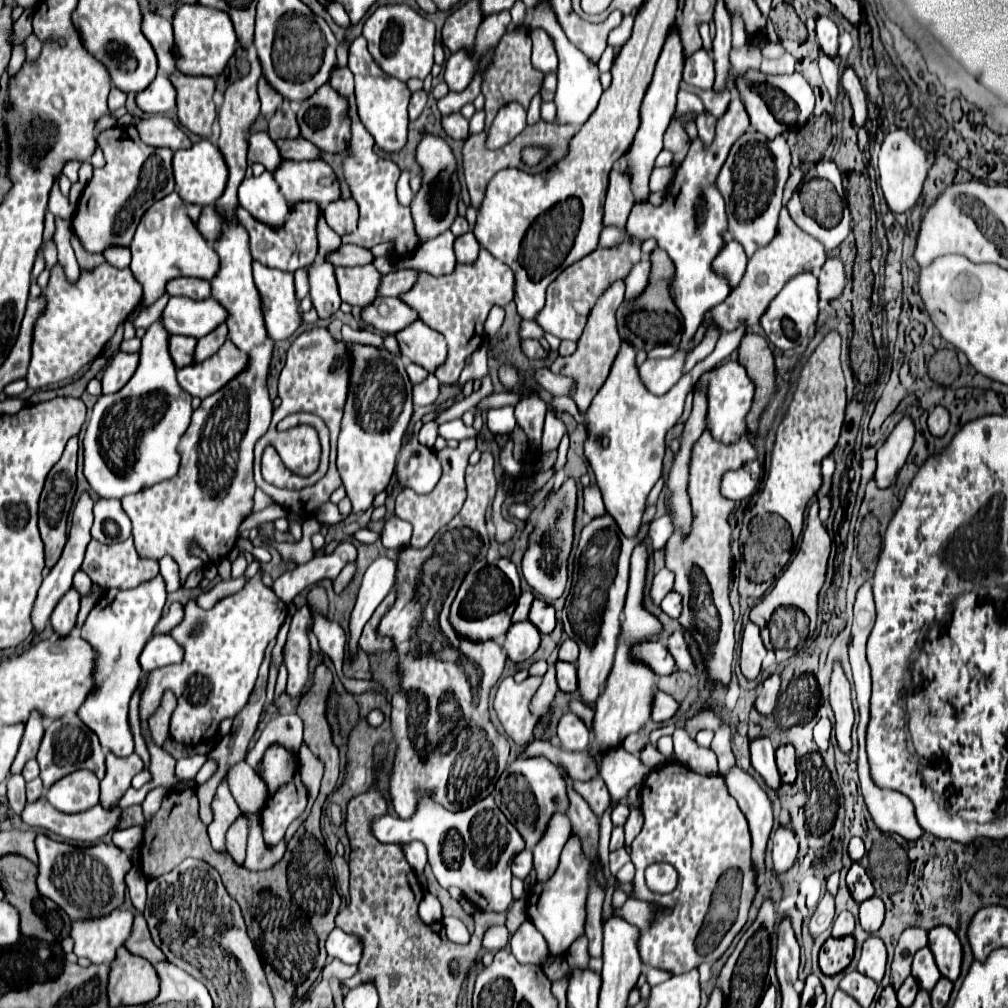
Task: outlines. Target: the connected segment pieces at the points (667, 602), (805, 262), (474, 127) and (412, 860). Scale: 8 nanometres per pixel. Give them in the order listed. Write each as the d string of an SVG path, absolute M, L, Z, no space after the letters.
M672 590L664 600L662 600L662 610L672 616L672 618L680 618L680 610L682 610L682 598L680 594L676 594L676 590Z
M782 208L778 234L774 236L774 240L768 246L756 250L756 254L748 260L748 270L746 270L742 282L738 284L738 288L732 290L730 296L722 304L712 308L714 320L720 324L720 328L724 332L732 332L738 326L756 330L760 326L760 314L764 314L764 310L768 310L768 302L772 302L772 298L776 298L776 294L784 288L784 282L788 282L788 278L794 278L796 274L812 272L816 266L820 270L824 266L824 262L826 262L826 248L810 234L804 234L804 230L800 230L792 222L788 210Z
M484 110L476 111L469 121L470 136L478 134L483 131L485 127L486 114Z
M412 842L408 846L402 846L404 856L408 860L408 864L414 868L416 874L424 874L424 866L428 864L428 854L426 854L426 846L422 842Z

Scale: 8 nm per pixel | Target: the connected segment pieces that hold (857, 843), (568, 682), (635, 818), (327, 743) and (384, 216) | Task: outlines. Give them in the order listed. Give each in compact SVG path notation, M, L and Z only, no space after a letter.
M852 838L850 840L850 846L848 846L848 852L850 852L850 858L854 860L854 862L858 862L862 856L864 856L864 842L860 840L860 838Z
M556 662L556 678L562 692L576 692L576 666L568 662Z
M634 808L634 810L630 812L630 816L628 816L626 824L624 824L624 830L626 830L626 846L630 846L632 840L634 840L634 838L640 834L640 830L642 830L642 814L640 814L638 808Z
M320 664L314 672L312 684L308 692L302 696L300 706L298 706L298 716L304 720L304 742L310 746L310 750L324 762L326 772L322 778L322 788L318 794L318 800L326 800L328 794L334 790L336 780L338 780L338 748L334 746L332 740L332 726L328 722L328 698L330 698L330 688L332 688L332 670L324 664Z
M334 66L332 74L330 74L330 84L350 100L350 118L352 118L352 142L350 142L352 146L350 146L350 152L352 152L352 156L346 158L346 162L344 162L344 174L346 174L346 182L352 188L354 200L360 206L358 228L352 234L342 236L342 242L344 244L356 244L356 246L362 246L362 248L374 248L376 244L380 244L384 240L404 240L404 256L406 256L406 254L414 252L414 248L418 246L418 238L416 238L416 232L414 232L410 208L400 206L398 200L396 200L396 182L400 178L400 168L390 160L382 160L374 152L374 138L366 132L366 128L362 126L362 122L356 114L354 76L348 70L348 66L344 66L344 68Z

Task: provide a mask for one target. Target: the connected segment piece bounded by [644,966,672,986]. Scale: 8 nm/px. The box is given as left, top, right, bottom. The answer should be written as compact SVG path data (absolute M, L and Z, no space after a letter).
M646 966L644 972L646 972L646 980L648 980L650 986L656 986L656 984L672 978L672 974L668 974L668 970L654 970L654 968L648 968L648 966Z

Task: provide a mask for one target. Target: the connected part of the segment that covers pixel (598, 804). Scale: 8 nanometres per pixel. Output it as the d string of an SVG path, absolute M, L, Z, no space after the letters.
M600 776L588 780L588 782L580 782L576 780L574 782L574 790L590 804L592 812L600 818L602 812L610 806L610 796L608 796L608 790L606 790L606 784Z

